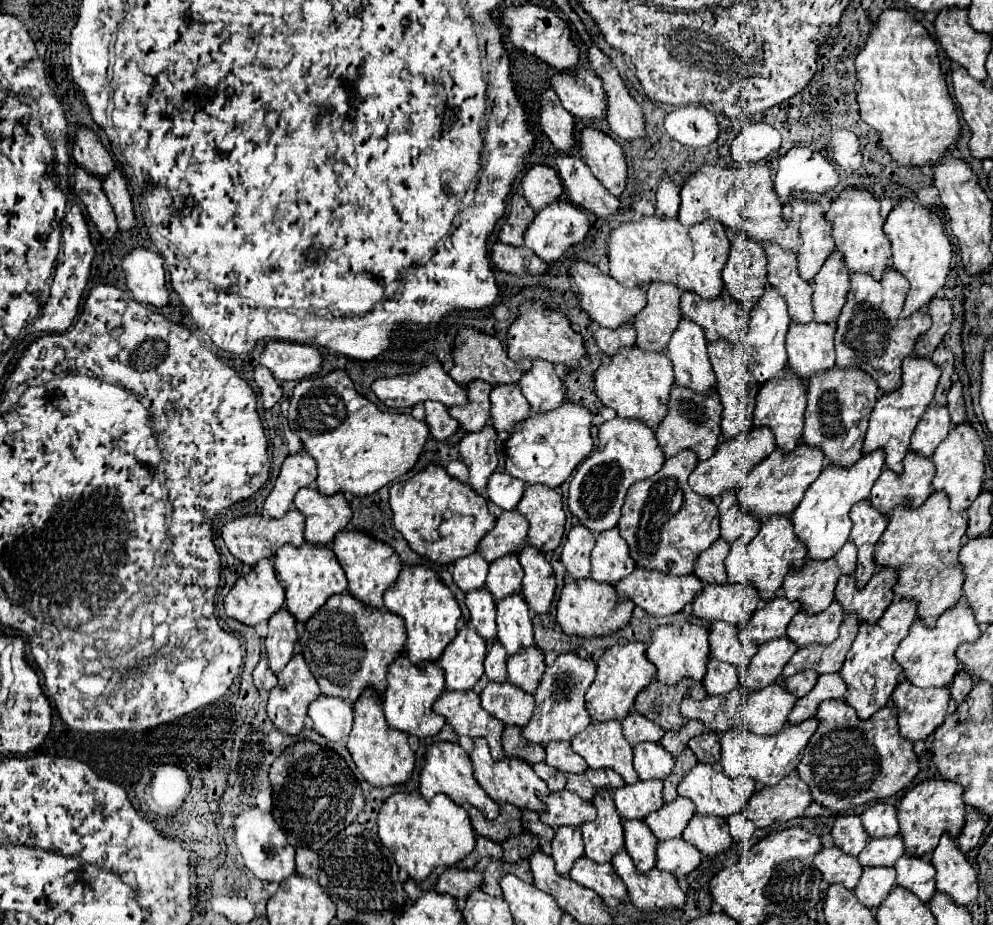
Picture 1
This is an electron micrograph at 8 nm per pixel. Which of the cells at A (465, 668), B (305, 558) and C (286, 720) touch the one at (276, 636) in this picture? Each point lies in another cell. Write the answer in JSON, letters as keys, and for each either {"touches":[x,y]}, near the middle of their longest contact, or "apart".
{"A":"apart","B":{"touches":[291,616]},"C":{"touches":[287,664]}}

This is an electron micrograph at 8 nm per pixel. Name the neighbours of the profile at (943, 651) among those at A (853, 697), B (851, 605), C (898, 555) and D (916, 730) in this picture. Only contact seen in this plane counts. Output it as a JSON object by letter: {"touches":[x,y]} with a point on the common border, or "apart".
{"A":{"touches":[897,648]},"B":"apart","C":{"touches":[938,617]},"D":{"touches":[922,687]}}

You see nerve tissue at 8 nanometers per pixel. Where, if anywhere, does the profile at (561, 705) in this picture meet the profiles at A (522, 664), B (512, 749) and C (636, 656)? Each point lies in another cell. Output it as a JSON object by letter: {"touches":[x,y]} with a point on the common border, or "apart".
{"A":{"touches":[541,679]},"B":{"touches":[530,741]},"C":{"touches":[585,694]}}

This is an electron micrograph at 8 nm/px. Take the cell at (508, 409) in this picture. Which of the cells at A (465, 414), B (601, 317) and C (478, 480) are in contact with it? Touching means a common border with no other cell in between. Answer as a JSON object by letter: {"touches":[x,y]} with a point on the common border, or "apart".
{"A":{"touches":[490,405]},"B":"apart","C":{"touches":[493,428]}}

